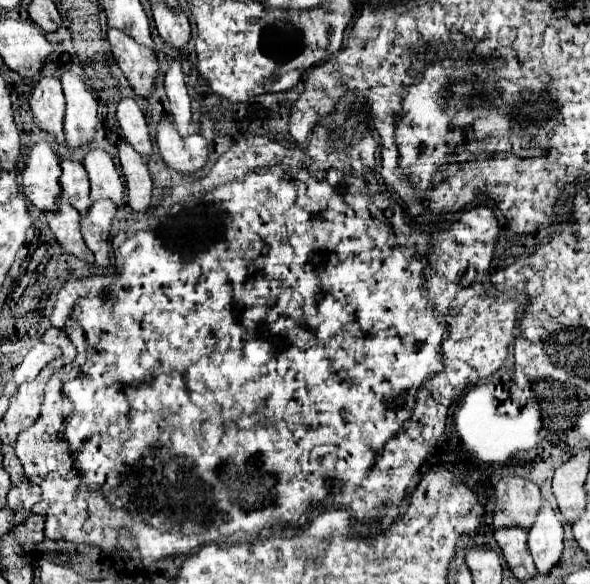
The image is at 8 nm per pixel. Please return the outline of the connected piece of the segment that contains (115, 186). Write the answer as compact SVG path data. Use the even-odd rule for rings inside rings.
M93 148L85 154L83 166L91 180L91 200L111 198L117 206L123 202L123 182L111 156L103 148Z

